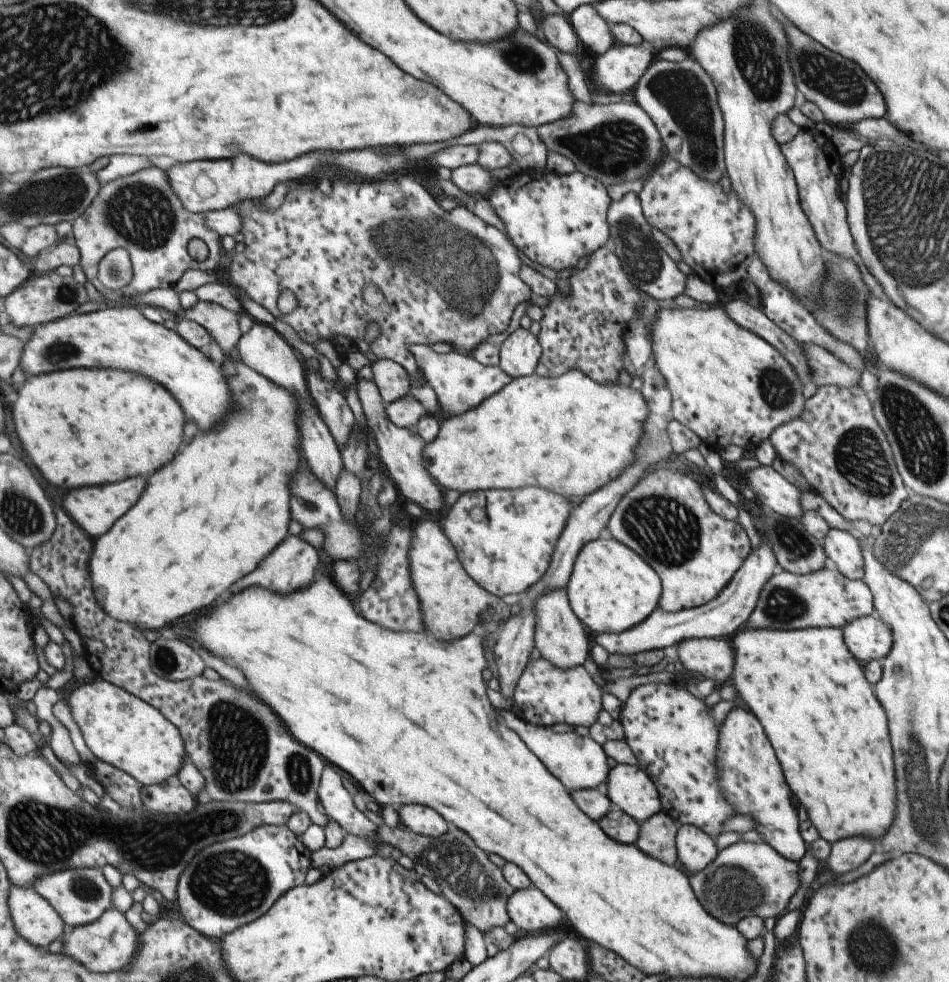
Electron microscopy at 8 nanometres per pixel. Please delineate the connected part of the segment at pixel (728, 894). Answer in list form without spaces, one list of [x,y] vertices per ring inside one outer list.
[[[737,841],[717,853],[703,870],[689,877],[691,890],[707,914],[731,926],[745,917],[775,918],[799,886],[797,863],[777,854],[767,843]]]

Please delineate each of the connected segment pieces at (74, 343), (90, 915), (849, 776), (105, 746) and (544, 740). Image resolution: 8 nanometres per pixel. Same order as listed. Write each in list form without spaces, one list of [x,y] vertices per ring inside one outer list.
[[[118,304],[88,313],[67,315],[33,326],[31,336],[22,344],[18,365],[26,377],[63,370],[63,368],[117,368],[141,374],[171,392],[171,396],[179,402],[183,414],[191,418],[199,430],[213,428],[231,408],[226,379],[217,364],[205,357],[201,351],[187,344],[173,330],[145,319],[137,306]]]
[[[74,868],[42,874],[35,878],[31,888],[44,898],[67,926],[86,925],[97,920],[112,906],[112,888],[98,868]]]
[[[743,626],[737,630],[728,641],[734,652],[733,668],[731,678],[736,690],[736,697],[741,704],[753,713],[753,716],[761,724],[769,744],[775,750],[775,756],[781,764],[783,776],[787,786],[791,788],[793,796],[805,809],[810,823],[815,826],[819,836],[824,838],[829,844],[847,837],[869,837],[877,838],[885,828],[890,827],[894,820],[894,810],[896,803],[896,790],[894,789],[893,772],[894,762],[891,762],[892,748],[888,737],[888,726],[886,723],[886,714],[879,704],[879,701],[872,693],[872,687],[867,682],[864,675],[864,667],[858,660],[851,656],[842,639],[842,629],[835,627],[807,627],[802,629],[747,629]]]
[[[103,679],[77,686],[67,698],[67,706],[96,759],[121,769],[141,785],[157,785],[175,774],[185,757],[182,738],[154,706]]]
[[[501,710],[499,716],[505,718],[505,726],[518,734],[523,744],[539,758],[539,762],[555,776],[567,790],[595,789],[606,780],[608,773],[606,754],[602,746],[590,737],[583,737],[575,732],[555,733],[549,727],[536,727],[526,723],[513,710]]]

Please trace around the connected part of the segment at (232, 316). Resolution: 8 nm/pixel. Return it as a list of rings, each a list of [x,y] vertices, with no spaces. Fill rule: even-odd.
[[[198,300],[191,308],[181,310],[180,315],[205,328],[210,338],[215,340],[223,352],[222,354],[229,358],[236,357],[236,344],[242,335],[236,313],[225,310],[219,304]]]

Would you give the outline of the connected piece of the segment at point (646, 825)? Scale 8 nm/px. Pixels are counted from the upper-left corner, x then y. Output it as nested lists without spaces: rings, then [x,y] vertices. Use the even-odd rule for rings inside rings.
[[[660,810],[642,821],[638,827],[635,846],[649,858],[659,858],[659,862],[673,866],[677,859],[674,843],[677,822]]]

